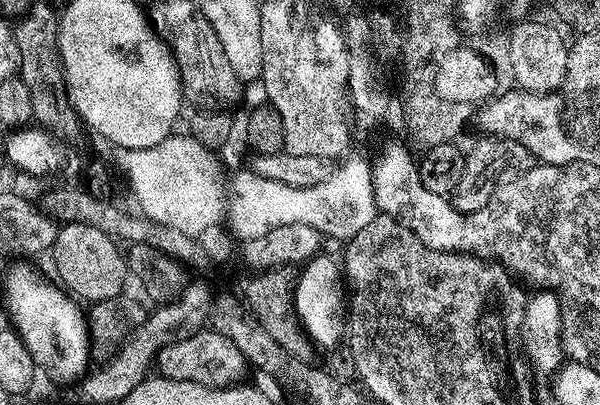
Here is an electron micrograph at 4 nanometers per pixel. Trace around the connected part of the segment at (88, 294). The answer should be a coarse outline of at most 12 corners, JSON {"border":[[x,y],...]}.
{"border":[[64,223],[49,257],[58,282],[84,304],[124,294],[120,244]]}

